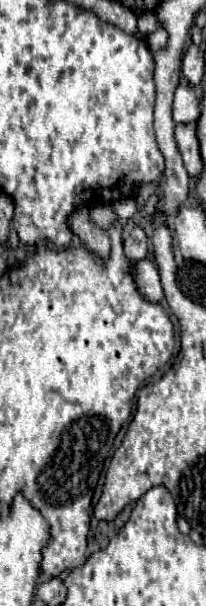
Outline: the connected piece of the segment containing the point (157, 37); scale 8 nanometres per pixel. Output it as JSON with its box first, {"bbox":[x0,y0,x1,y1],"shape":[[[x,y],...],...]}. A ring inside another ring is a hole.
{"bbox":[148,28,168,52],"shape":[[[158,28],[154,34],[150,34],[150,36],[148,36],[148,44],[152,46],[152,50],[154,50],[154,52],[164,50],[164,48],[166,48],[166,44],[168,44],[168,32],[166,32],[164,28]]]}

